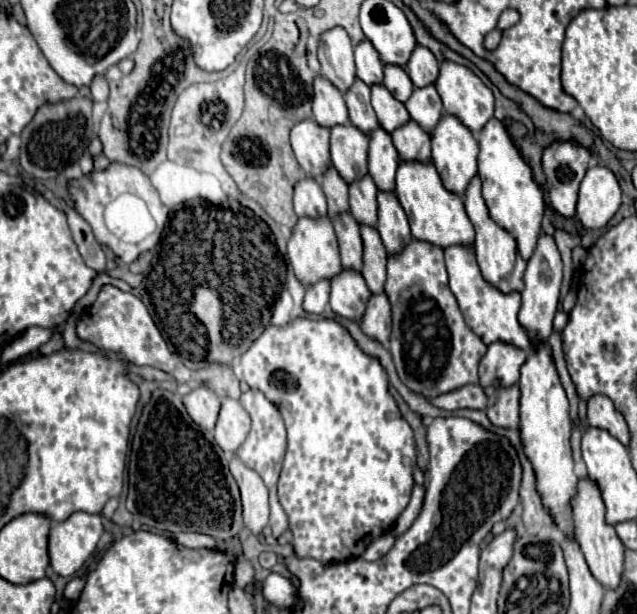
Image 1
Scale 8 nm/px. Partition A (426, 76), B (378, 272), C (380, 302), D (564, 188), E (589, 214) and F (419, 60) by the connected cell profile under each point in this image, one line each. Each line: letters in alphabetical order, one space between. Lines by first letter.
A F
B
C
D
E

